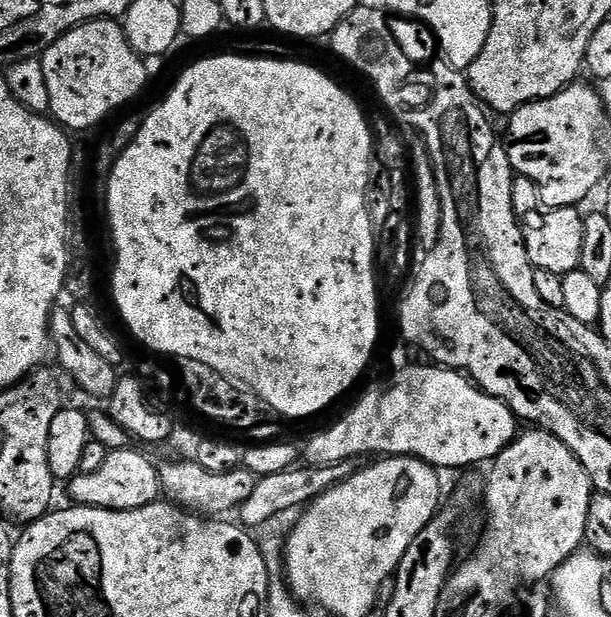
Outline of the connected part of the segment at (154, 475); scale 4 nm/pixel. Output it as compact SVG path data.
M132 448L109 451L106 462L94 470L94 474L77 474L67 485L68 492L77 505L85 508L112 508L115 512L125 512L155 504L161 499L160 473L157 465L152 465L140 452Z

